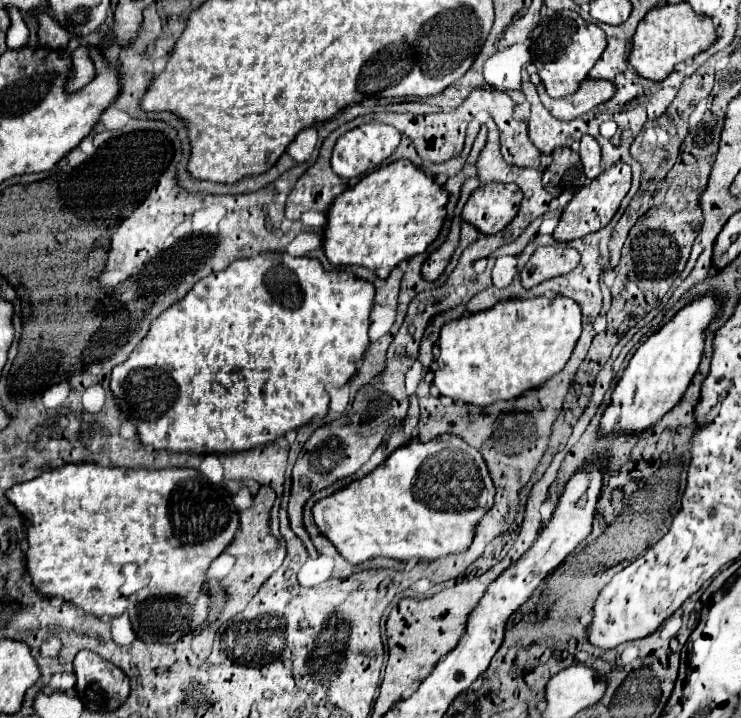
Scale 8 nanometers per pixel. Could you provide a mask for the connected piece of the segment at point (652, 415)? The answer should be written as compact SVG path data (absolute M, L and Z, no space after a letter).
M706 290L698 294L634 352L630 364L626 366L622 378L612 392L612 404L602 416L602 428L598 432L598 438L620 432L642 434L678 404L698 370L700 358L704 354L706 330L716 318L722 316L722 302L724 292Z

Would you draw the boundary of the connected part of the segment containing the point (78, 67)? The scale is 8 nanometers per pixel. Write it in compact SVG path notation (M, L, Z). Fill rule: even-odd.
M86 48L76 50L72 54L72 62L74 62L74 74L72 74L72 78L68 78L68 86L66 86L68 92L82 88L84 84L88 84L88 80L94 78L94 64L88 58L88 50Z

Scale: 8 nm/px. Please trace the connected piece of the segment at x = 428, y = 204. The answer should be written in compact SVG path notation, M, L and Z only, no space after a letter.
M396 160L388 166L378 168L364 176L354 188L348 188L340 194L330 212L326 214L328 226L324 230L324 252L332 264L344 266L364 266L376 272L380 278L388 278L392 268L396 268L402 260L408 260L420 252L424 252L440 234L442 224L446 220L446 204L448 192L420 168L416 168L410 160Z

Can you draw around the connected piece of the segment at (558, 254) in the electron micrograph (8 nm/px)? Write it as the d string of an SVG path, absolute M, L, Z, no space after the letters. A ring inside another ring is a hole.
M542 246L536 248L524 270L520 272L520 280L524 288L534 288L536 284L568 274L580 264L580 252L568 246Z

